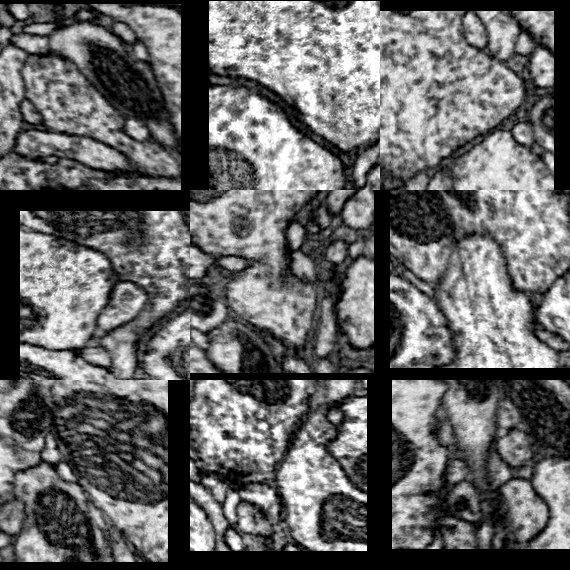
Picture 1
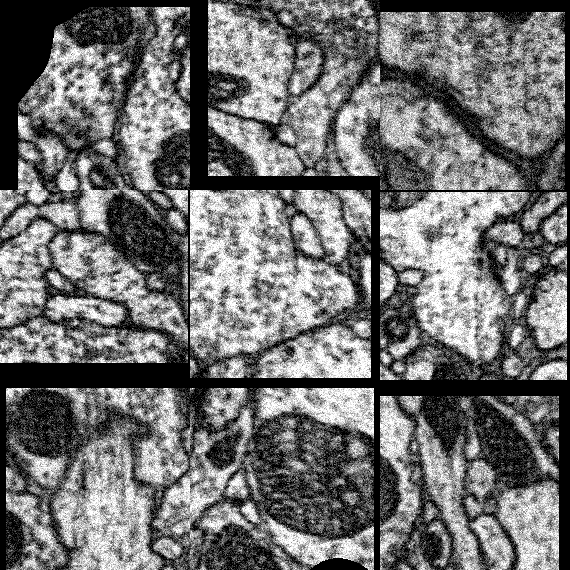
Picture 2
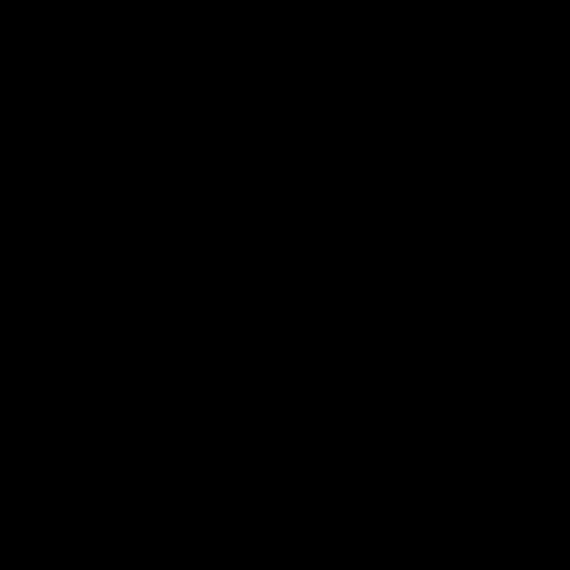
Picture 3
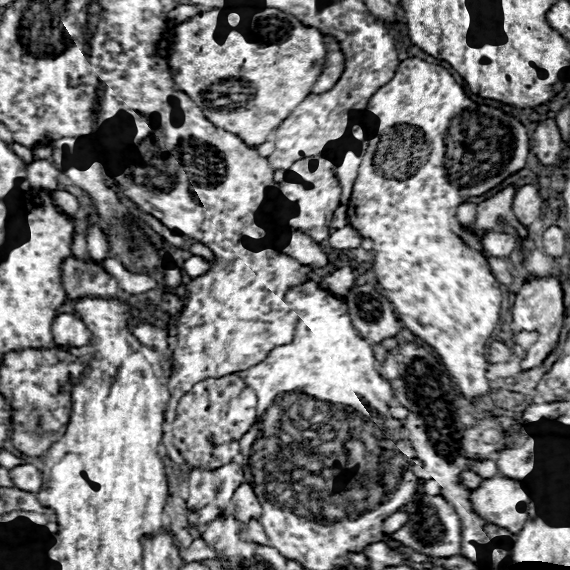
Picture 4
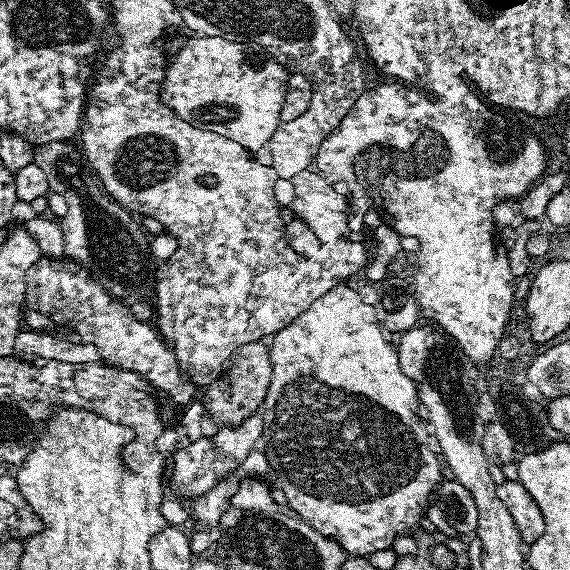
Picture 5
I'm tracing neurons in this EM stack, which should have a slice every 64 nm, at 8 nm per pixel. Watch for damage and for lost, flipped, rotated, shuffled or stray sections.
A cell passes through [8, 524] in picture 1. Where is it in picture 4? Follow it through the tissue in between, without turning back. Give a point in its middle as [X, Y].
[209, 493]

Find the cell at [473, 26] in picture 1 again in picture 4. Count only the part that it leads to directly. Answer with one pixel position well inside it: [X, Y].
[304, 248]

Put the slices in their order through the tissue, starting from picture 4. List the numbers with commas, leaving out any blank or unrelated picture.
4, 5, 2, 1

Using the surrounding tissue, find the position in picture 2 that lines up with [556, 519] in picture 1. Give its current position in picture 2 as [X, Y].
[523, 563]

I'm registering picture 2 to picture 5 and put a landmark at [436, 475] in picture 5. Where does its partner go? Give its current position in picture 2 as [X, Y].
[414, 510]

